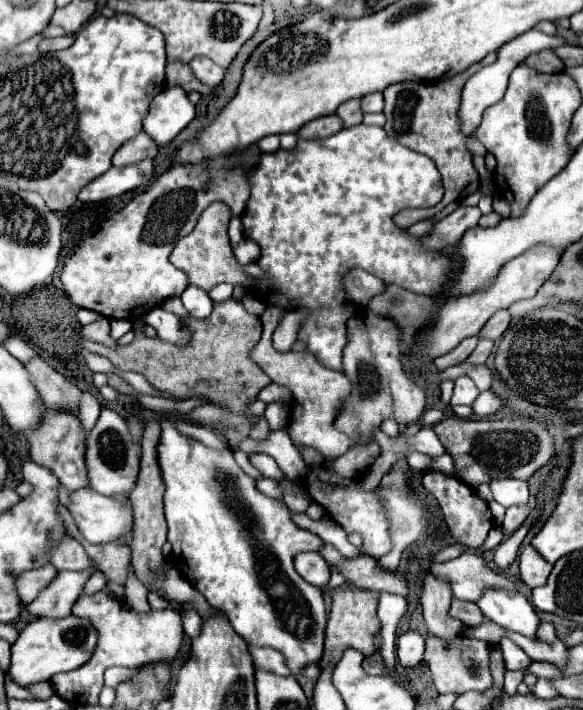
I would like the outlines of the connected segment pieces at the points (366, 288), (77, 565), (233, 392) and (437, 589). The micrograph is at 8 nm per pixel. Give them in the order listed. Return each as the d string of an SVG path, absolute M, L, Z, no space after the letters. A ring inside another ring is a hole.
M357 266L351 268L349 272L345 272L341 284L343 284L347 298L351 302L355 302L357 306L367 306L369 298L383 292L383 288L385 288L383 280L375 278L373 274L365 272L363 268L357 268Z
M65 538L57 548L53 548L51 564L57 570L73 570L73 572L91 570L93 566L97 566L93 564L93 558L83 550L83 546L73 538Z
M229 298L225 302L213 304L213 312L209 318L195 320L193 316L187 316L183 318L183 322L191 332L191 340L187 346L177 346L173 342L161 340L159 336L155 338L145 336L141 332L141 326L145 326L145 322L139 318L135 320L137 338L133 344L129 346L117 344L115 348L109 348L99 342L85 342L85 348L89 352L109 358L111 364L119 370L143 374L157 392L171 394L177 400L205 398L209 404L239 414L251 422L249 438L253 440L265 438L269 434L269 424L265 416L255 416L247 408L251 402L257 400L259 390L271 384L271 378L249 356L249 352L261 338L259 316L249 314L239 300ZM197 390L203 394L197 394Z
M427 572L419 600L423 606L425 624L431 634L435 634L447 642L463 634L465 624L461 620L453 620L451 616L447 616L449 604L453 600L451 586L447 580L441 580L435 574Z

